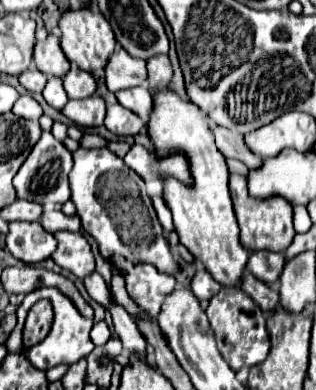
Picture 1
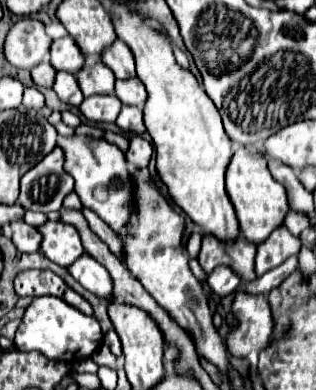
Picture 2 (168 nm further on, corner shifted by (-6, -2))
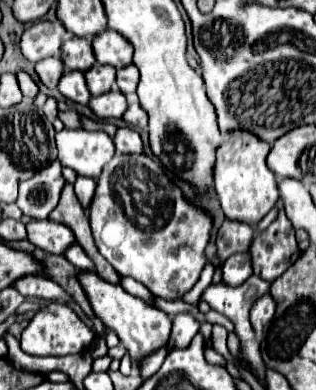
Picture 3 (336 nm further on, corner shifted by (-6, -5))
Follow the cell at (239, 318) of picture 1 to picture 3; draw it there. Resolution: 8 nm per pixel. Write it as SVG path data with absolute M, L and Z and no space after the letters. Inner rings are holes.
M270 294L258 298L250 310L250 322L252 322L252 328L256 332L256 336L260 338L262 336L262 330L266 326L266 322L270 322L270 318L274 316L274 300Z

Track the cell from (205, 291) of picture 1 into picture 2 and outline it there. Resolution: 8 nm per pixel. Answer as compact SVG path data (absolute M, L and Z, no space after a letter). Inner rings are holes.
M220 265L208 275L208 285L218 297L224 297L230 295L240 285L240 277L230 267Z

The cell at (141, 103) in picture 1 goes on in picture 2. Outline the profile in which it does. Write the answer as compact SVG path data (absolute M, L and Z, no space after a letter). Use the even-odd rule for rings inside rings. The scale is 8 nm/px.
M138 77L116 79L116 97L124 105L138 105L138 107L142 107L142 103L146 103L144 83Z

